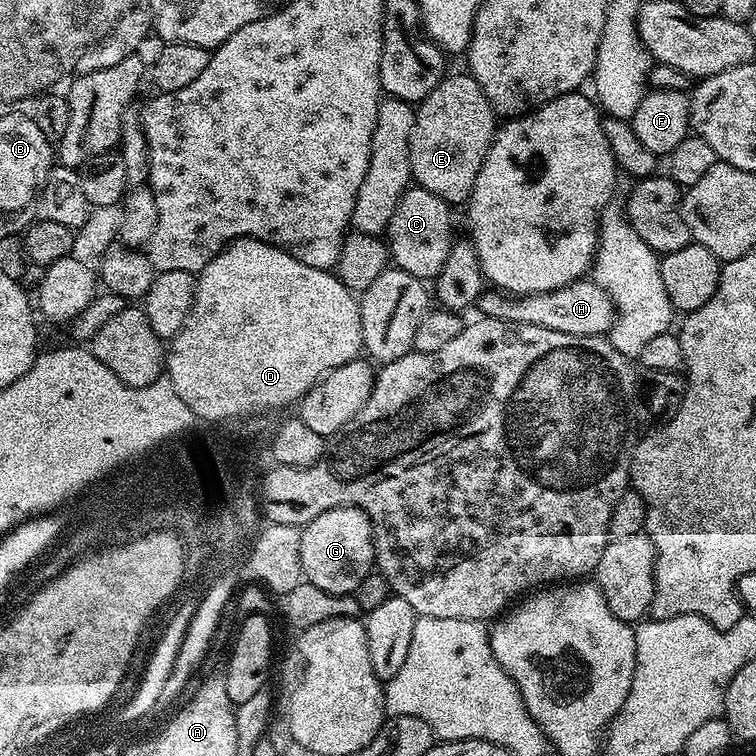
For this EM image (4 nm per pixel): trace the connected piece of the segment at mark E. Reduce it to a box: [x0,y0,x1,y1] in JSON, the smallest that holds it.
[410,74,498,206]

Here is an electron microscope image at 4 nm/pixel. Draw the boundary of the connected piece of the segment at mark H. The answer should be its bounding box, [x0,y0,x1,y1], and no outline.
[479,278,617,336]

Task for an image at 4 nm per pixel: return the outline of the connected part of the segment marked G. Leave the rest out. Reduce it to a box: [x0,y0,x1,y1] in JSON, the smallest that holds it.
[300,508,376,596]

